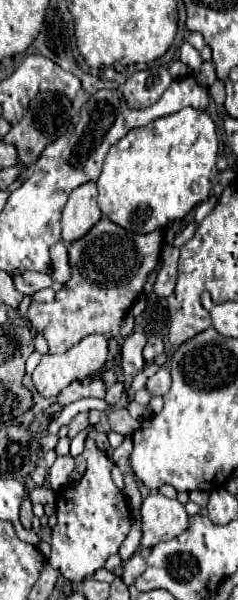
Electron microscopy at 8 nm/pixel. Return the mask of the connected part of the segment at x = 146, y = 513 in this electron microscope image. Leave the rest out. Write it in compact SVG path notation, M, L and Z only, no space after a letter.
M150 494L142 500L142 548L154 548L162 540L170 540L188 526L188 514L178 500L162 494Z

